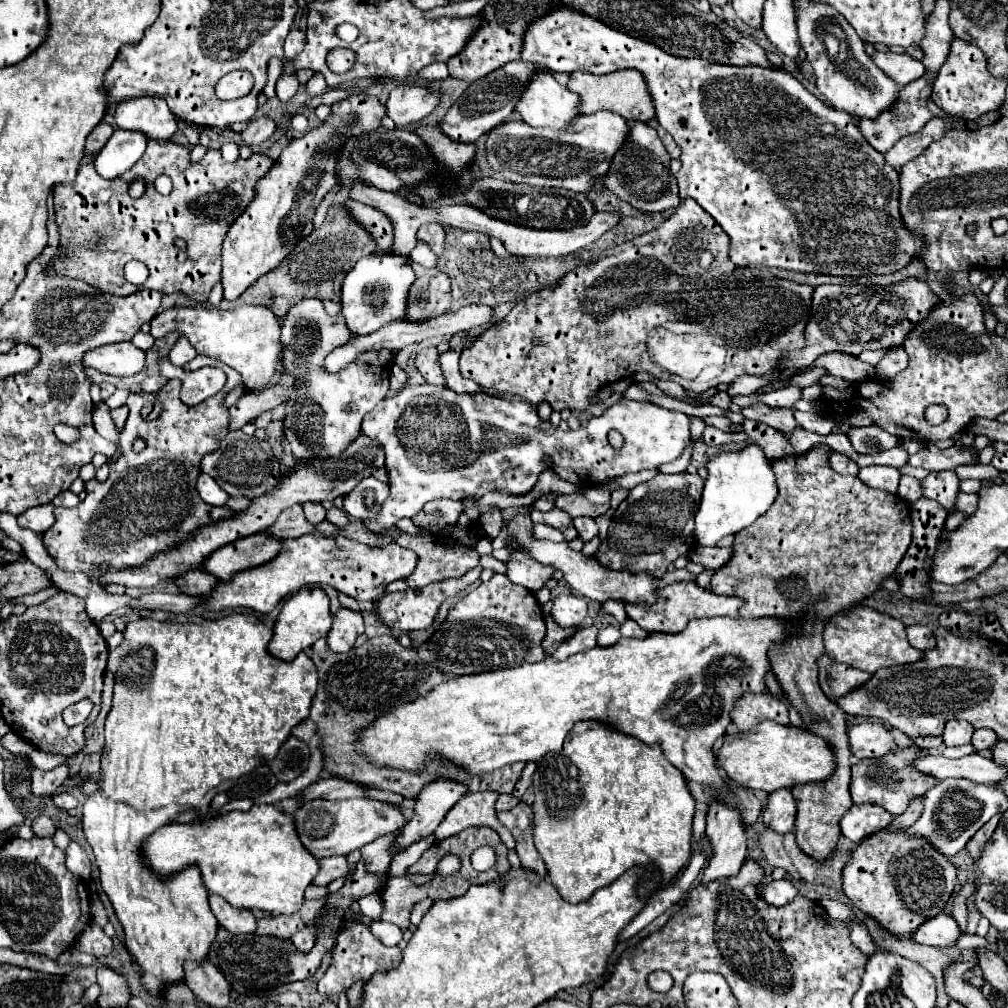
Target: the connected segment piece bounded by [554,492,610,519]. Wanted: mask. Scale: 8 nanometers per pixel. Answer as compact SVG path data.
M579 492L556 496L554 505L566 511L572 519L580 516L598 517L610 508L609 504L595 505L590 503L585 496Z

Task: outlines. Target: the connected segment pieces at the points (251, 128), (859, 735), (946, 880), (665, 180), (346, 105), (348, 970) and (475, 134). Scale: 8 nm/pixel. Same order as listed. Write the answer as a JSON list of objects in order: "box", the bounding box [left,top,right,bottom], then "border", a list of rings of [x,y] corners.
[{"box":[240,117,276,147],"border":[[[260,117],[260,119],[254,119],[252,123],[248,123],[248,127],[244,131],[240,131],[240,137],[248,147],[252,147],[252,145],[260,145],[260,143],[268,141],[274,131],[276,131],[274,121],[268,117]]]},{"box":[848,723,896,759],"border":[[[860,723],[854,725],[848,731],[850,737],[850,749],[856,759],[870,759],[870,757],[882,757],[888,755],[892,749],[896,749],[894,737],[888,727],[882,723]]]},{"box":[842,827,956,933],"border":[[[886,827],[862,839],[850,853],[848,863],[842,869],[842,889],[860,911],[874,917],[890,933],[912,933],[926,919],[936,917],[948,903],[956,885],[956,867],[924,837],[908,837],[904,829]]]},{"box":[608,123,680,213],"border":[[[632,123],[628,143],[624,143],[624,147],[614,155],[608,171],[608,191],[628,201],[632,207],[648,213],[676,209],[680,205],[676,177],[670,175],[670,155],[656,131],[646,123]]]},{"box":[222,95,384,299],"border":[[[350,95],[334,103],[324,127],[302,139],[292,139],[276,161],[276,167],[256,185],[256,199],[232,223],[222,245],[224,299],[238,299],[254,281],[276,269],[292,247],[312,233],[312,217],[324,195],[336,185],[334,159],[346,137],[360,137],[380,127],[384,105],[370,95]]]},{"box":[318,923,400,995],"border":[[[352,923],[352,927],[344,927],[344,931],[336,937],[336,947],[332,953],[332,963],[324,977],[318,981],[320,995],[338,995],[344,993],[352,983],[366,981],[376,971],[386,971],[390,967],[396,967],[400,961],[400,949],[398,947],[386,947],[382,945],[372,933],[370,927],[364,927],[362,923]]]},{"box":[440,61,548,143],"border":[[[510,61],[504,67],[496,69],[494,73],[486,75],[484,79],[480,79],[478,83],[472,83],[466,93],[450,107],[450,111],[446,113],[446,117],[440,121],[440,127],[444,127],[444,133],[452,139],[460,139],[464,143],[476,143],[476,139],[502,125],[504,121],[508,121],[508,117],[514,113],[518,99],[522,97],[526,85],[532,81],[532,77],[536,75],[536,71],[548,71],[542,65],[536,63],[528,63],[528,61]]]}]

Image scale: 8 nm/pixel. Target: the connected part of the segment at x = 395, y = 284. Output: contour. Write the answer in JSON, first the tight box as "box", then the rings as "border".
{"box":[342,255,416,335],"border":[[[370,255],[360,259],[354,269],[346,275],[342,285],[342,313],[346,317],[348,329],[356,335],[368,335],[380,327],[404,319],[408,291],[416,281],[412,261],[404,255]]]}

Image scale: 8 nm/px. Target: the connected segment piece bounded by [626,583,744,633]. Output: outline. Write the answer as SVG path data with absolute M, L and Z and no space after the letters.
M674 583L666 585L664 591L660 591L660 603L626 603L626 611L630 619L634 619L642 629L648 633L680 633L686 629L690 619L698 617L740 617L738 609L744 605L742 599L738 597L726 597L726 595L716 595L708 589L698 587L696 583Z

